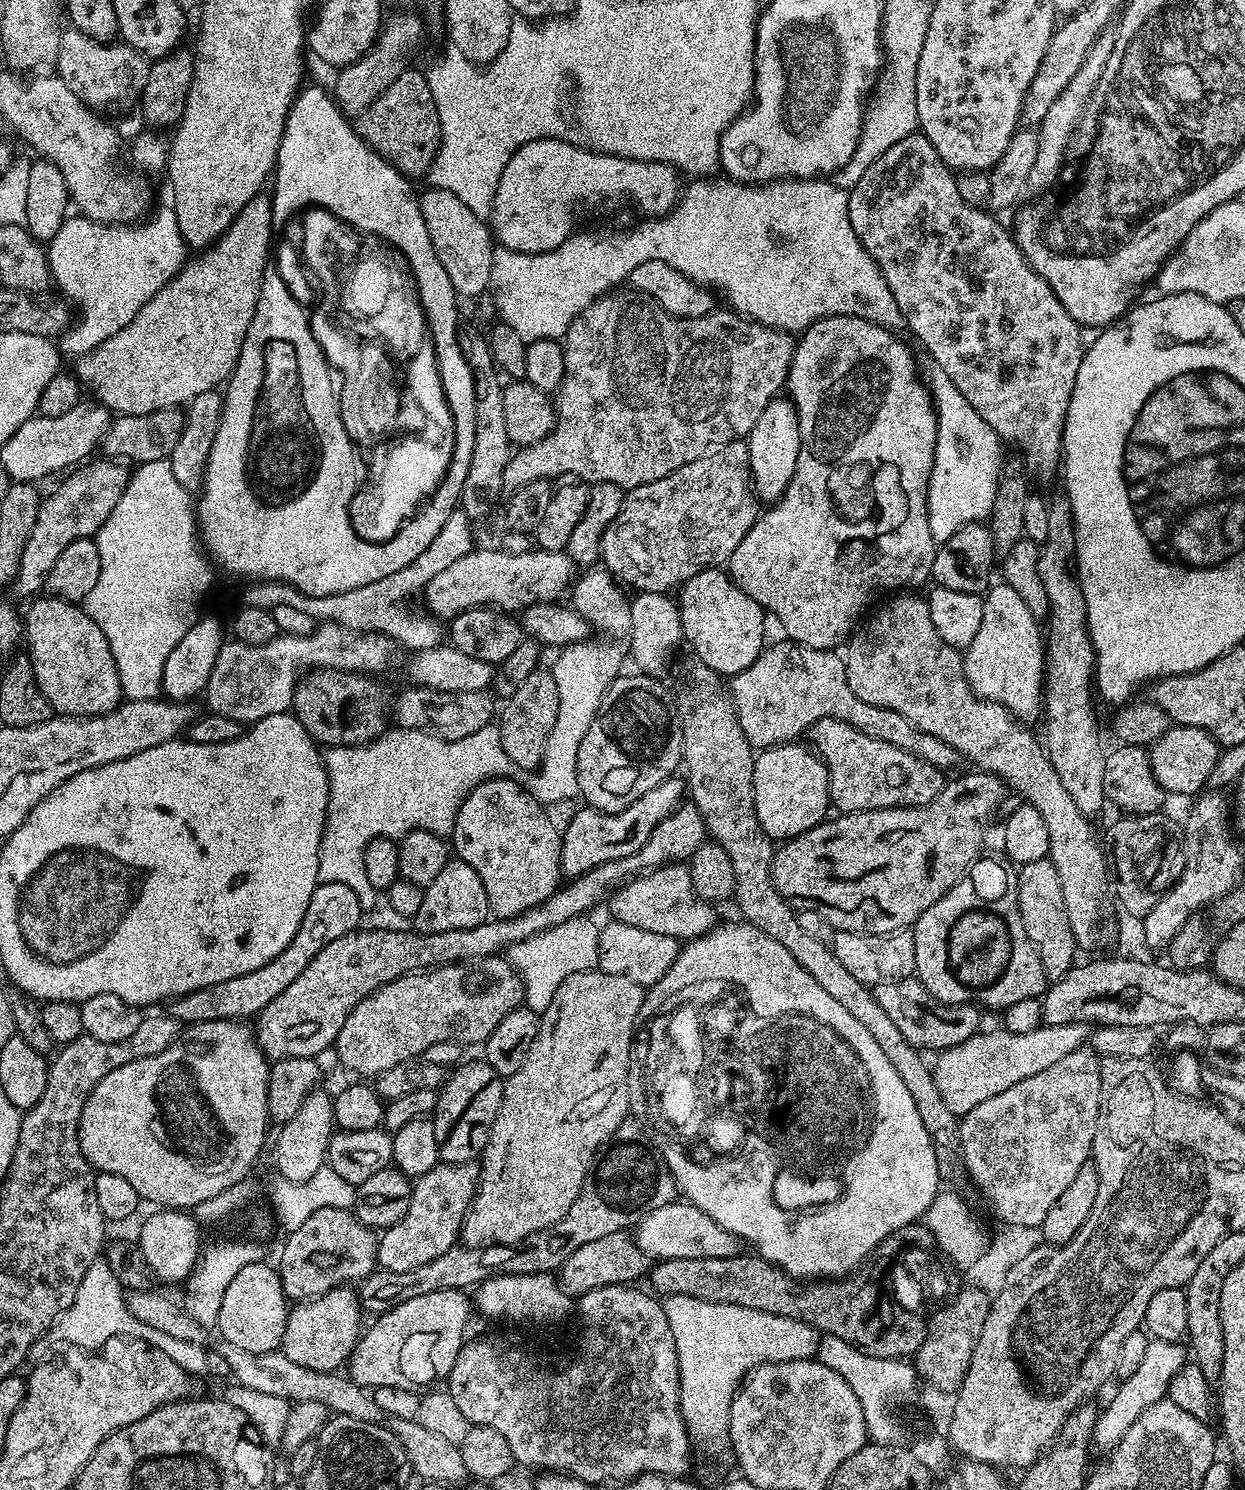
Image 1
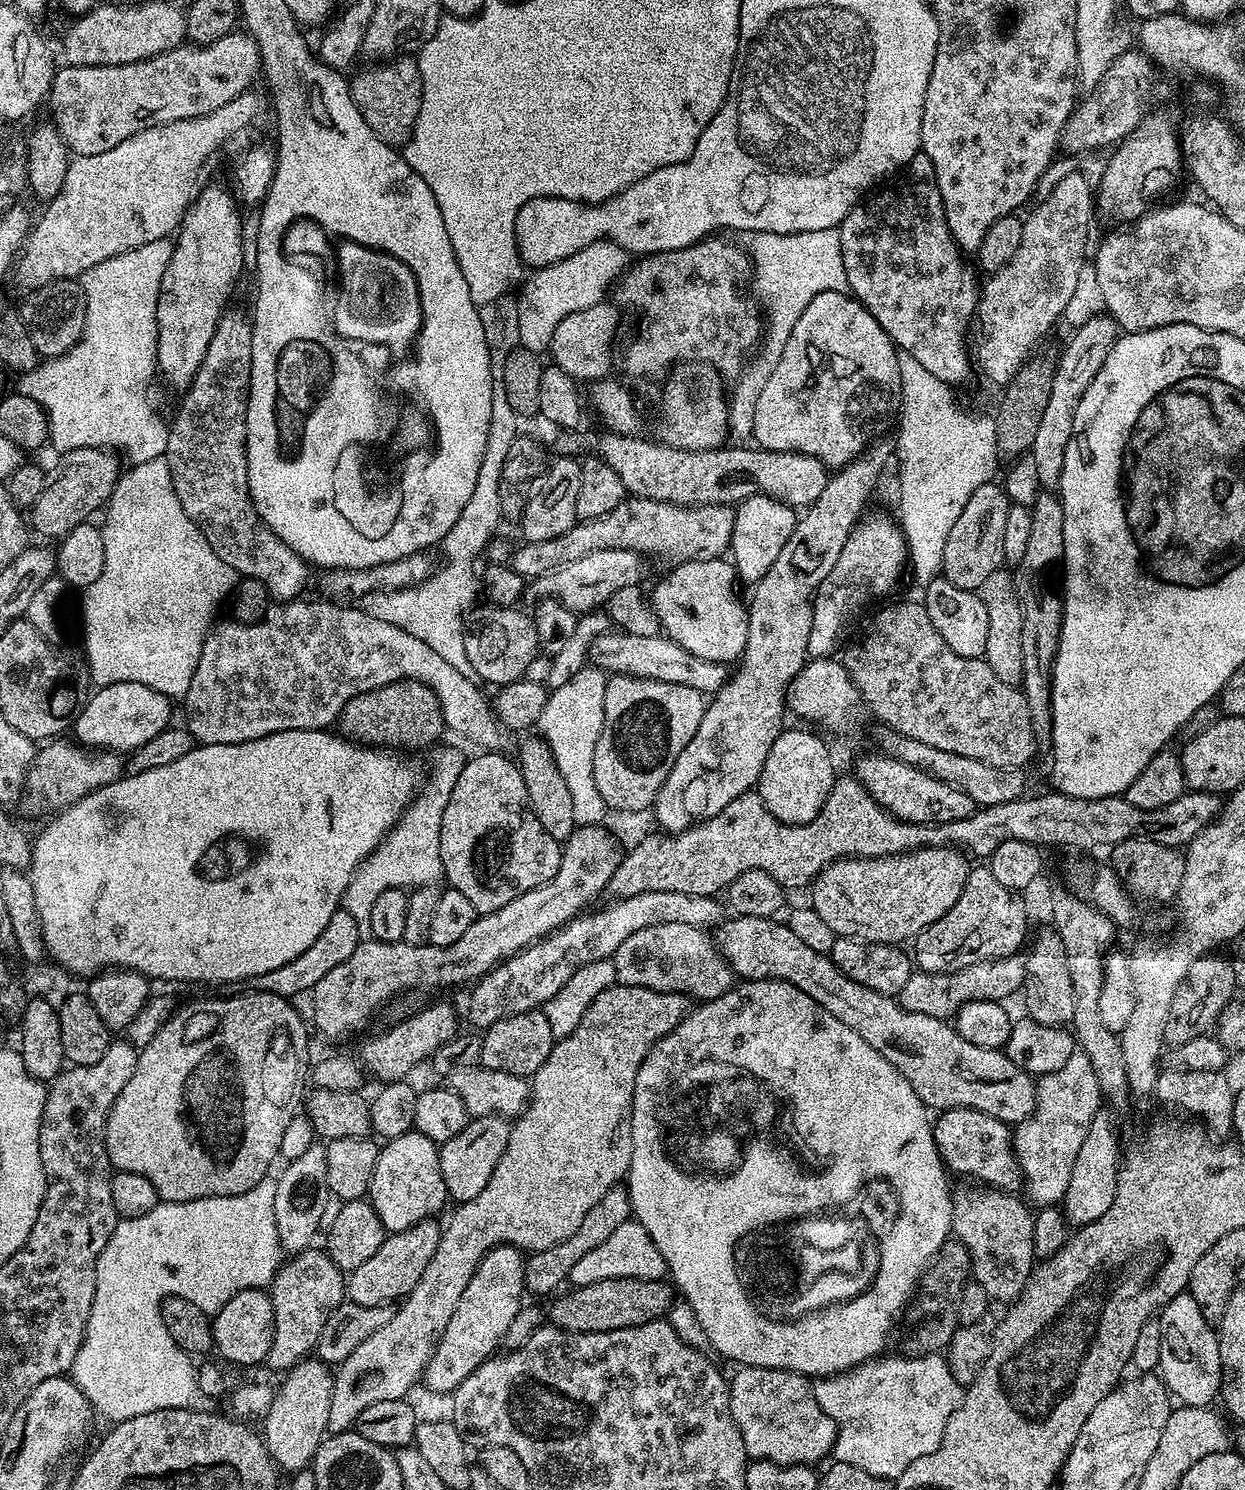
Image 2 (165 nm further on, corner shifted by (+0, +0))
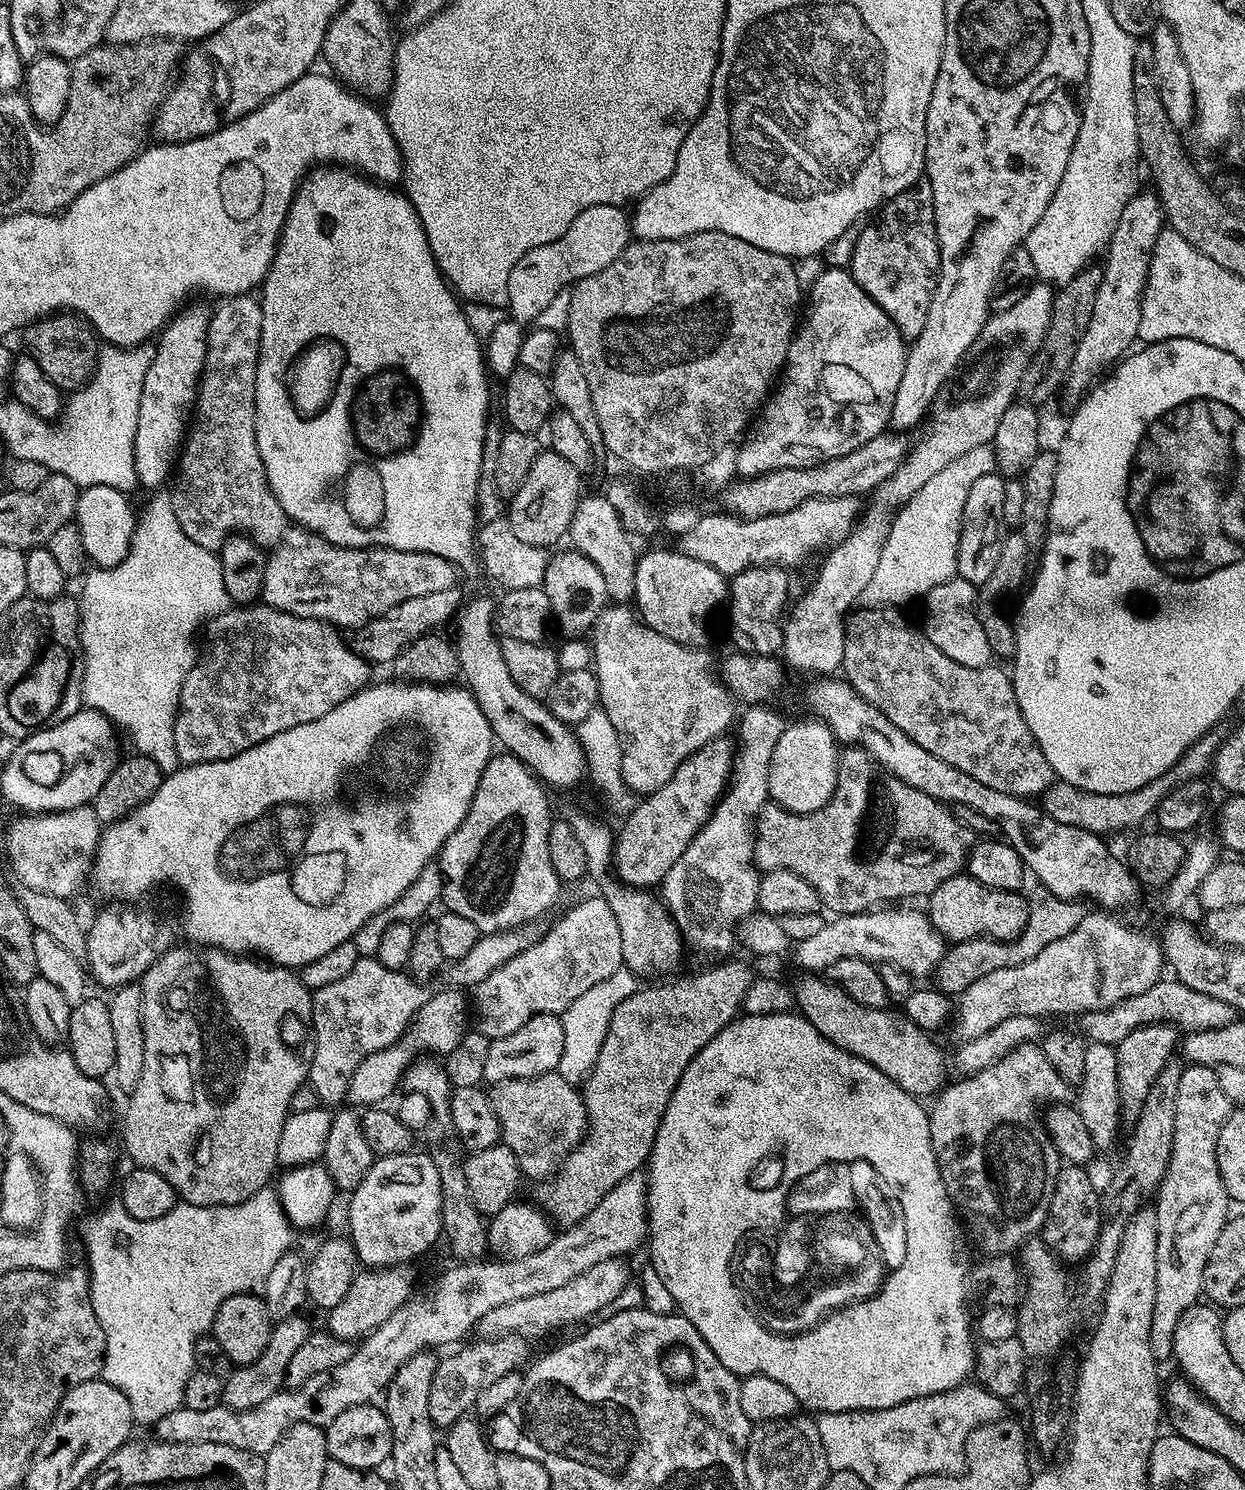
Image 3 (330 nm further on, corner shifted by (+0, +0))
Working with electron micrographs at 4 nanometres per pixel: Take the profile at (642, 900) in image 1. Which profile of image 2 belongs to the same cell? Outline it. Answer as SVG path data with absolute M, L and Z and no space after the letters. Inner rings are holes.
M736 916L735 918L729 919L727 923L723 925L722 931L724 931L724 933L721 934L720 940L718 936L720 955L727 960L729 966L732 967L733 973L735 973L737 977L743 978L744 980L785 980L792 984L793 989L795 989L797 993L800 991L800 994L814 998L816 1004L820 1004L821 1007L830 1010L830 1014L834 1014L834 1018L838 1018L838 1022L850 1026L850 1030L854 1030L854 1034L858 1034L858 1038L864 1039L865 1042L870 1042L870 1046L874 1046L874 1050L878 1050L878 1054L882 1054L882 1058L886 1058L886 1062L890 1062L895 1068L897 1068L902 1074L902 1078L906 1078L906 1082L910 1082L914 1094L918 1094L918 1098L922 1103L924 1103L925 1108L929 1110L969 1108L970 1110L978 1110L979 1112L990 1114L1009 1126L1022 1124L1032 1115L1033 1110L1036 1109L1036 1080L1033 1079L1029 1073L1025 1072L1024 1069L1019 1068L1019 1066L1008 1057L1007 1051L999 1048L979 1048L974 1045L973 1042L968 1042L962 1034L956 1031L955 1027L953 1027L949 1021L930 1018L930 1014L914 1014L913 1012L908 1012L901 1004L893 999L893 997L884 996L881 992L875 992L866 986L862 986L858 982L854 982L850 978L846 978L846 974L842 974L842 970L838 970L838 966L832 961L831 955L819 952L818 950L810 950L810 946L804 945L798 937L789 930L787 923L780 921L779 924L778 921L779 919L769 918L767 916L763 916L762 918L754 918L753 916Z

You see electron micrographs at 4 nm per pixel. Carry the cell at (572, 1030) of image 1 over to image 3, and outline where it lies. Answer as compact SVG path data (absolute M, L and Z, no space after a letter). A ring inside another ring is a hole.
M732 960L721 968L700 972L689 980L676 980L672 985L664 984L661 988L641 987L633 996L626 998L618 1010L614 1010L614 1018L610 1018L610 1030L606 1030L602 1050L598 1050L595 1060L591 1061L592 1073L584 1088L582 1084L584 1105L588 1111L588 1133L580 1145L560 1163L559 1168L541 1183L544 1185L534 1197L535 1203L557 1225L571 1226L582 1222L614 1186L628 1175L639 1173L647 1165L660 1119L675 1093L680 1075L696 1053L701 1052L727 1024L737 1019L744 995L753 979L750 965Z

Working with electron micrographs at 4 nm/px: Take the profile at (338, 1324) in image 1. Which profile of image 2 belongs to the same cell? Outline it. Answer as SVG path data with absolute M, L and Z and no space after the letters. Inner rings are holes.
M305 1358L301 1360L299 1364L289 1368L286 1375L281 1379L284 1381L281 1382L280 1388L278 1384L272 1397L272 1404L262 1417L262 1423L264 1423L264 1428L262 1427L264 1445L268 1447L268 1452L272 1456L277 1469L284 1471L285 1468L288 1474L295 1474L311 1465L312 1459L316 1456L318 1446L324 1441L324 1437L328 1432L333 1379L334 1376L330 1371L329 1365L319 1358Z

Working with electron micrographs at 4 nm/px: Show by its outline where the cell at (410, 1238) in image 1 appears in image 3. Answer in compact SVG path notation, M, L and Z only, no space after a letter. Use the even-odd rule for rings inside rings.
M406 1263L395 1264L389 1268L357 1271L350 1282L350 1290L346 1290L346 1295L342 1297L342 1302L338 1302L327 1313L327 1331L339 1340L353 1342L368 1336L413 1295L412 1287L416 1284L416 1272L412 1267L411 1263Z

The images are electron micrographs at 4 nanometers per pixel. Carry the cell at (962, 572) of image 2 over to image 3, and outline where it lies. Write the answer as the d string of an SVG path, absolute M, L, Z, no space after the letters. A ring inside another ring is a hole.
M991 472L978 478L978 482L970 486L970 495L966 497L956 551L956 575L977 586L984 584L986 578L990 578L990 573L998 562L998 550L1002 550L1002 542L1006 535L1002 514L1002 498L1006 498L1005 483L1003 475Z

